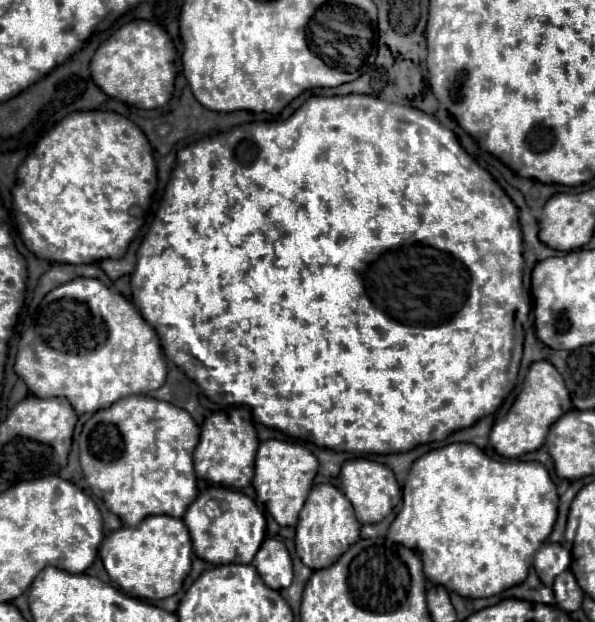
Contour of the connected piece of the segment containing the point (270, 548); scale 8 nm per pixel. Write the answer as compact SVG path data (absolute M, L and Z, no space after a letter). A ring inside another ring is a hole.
M266 537L264 539L263 546L259 548L251 564L257 568L263 582L271 586L273 590L287 588L293 580L291 556L285 544L276 538Z

